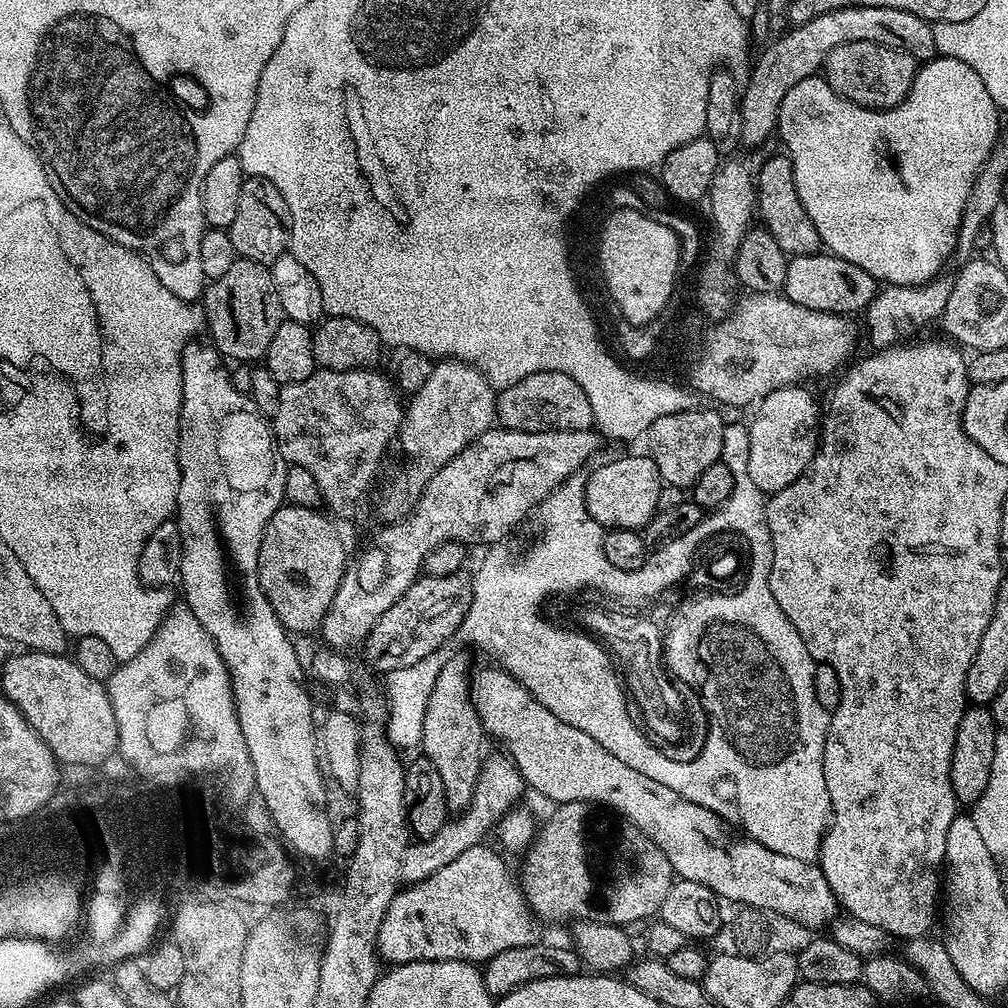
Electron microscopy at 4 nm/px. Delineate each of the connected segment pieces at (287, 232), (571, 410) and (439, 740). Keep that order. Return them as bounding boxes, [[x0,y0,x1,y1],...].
[[226,176,292,266],[496,372,594,432],[423,658,486,814]]

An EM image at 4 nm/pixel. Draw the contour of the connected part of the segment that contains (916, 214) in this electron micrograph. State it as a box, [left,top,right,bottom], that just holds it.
[778,55,1001,285]

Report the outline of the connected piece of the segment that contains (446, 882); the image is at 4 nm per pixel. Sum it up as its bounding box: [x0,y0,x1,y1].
[376,842,537,966]

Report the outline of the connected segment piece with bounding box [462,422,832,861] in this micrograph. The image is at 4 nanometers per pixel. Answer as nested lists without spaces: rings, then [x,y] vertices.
[[[725,423],[722,430],[722,450],[719,460],[726,466],[730,466],[730,474],[734,474],[734,488],[730,498],[719,508],[709,511],[686,534],[675,536],[674,539],[659,545],[644,561],[645,566],[650,566],[650,568],[646,567],[646,570],[648,570],[646,580],[650,580],[650,592],[648,592],[650,596],[648,598],[652,598],[656,594],[656,582],[654,580],[658,580],[658,592],[722,592],[722,596],[718,596],[718,598],[704,598],[700,602],[684,602],[682,604],[682,610],[680,610],[678,618],[674,620],[670,636],[668,636],[668,654],[666,654],[670,658],[670,664],[666,666],[668,676],[664,678],[664,686],[658,686],[658,720],[648,722],[648,740],[644,740],[632,728],[632,724],[628,722],[628,718],[624,714],[624,706],[622,706],[622,698],[628,694],[628,678],[630,678],[628,672],[636,672],[636,668],[632,666],[630,660],[616,660],[614,658],[616,652],[612,650],[612,644],[608,642],[608,638],[594,628],[582,628],[582,620],[578,618],[578,612],[584,610],[586,604],[594,604],[594,606],[588,606],[588,610],[600,610],[604,614],[618,614],[618,616],[636,620],[638,618],[636,604],[646,598],[644,592],[608,592],[608,590],[604,590],[604,588],[600,588],[592,582],[586,582],[584,586],[580,586],[584,580],[600,580],[604,576],[610,576],[608,570],[616,569],[607,560],[604,553],[600,523],[594,518],[590,518],[590,514],[584,505],[585,477],[583,475],[567,476],[538,505],[540,520],[544,523],[544,536],[538,537],[533,542],[532,549],[525,556],[512,557],[507,556],[504,552],[496,552],[500,550],[489,551],[492,553],[481,562],[476,576],[471,577],[472,601],[464,618],[462,632],[463,635],[468,635],[474,643],[485,648],[486,651],[493,652],[498,659],[512,660],[512,665],[507,665],[506,670],[514,679],[523,684],[527,692],[531,692],[535,700],[542,702],[542,706],[546,706],[546,710],[550,710],[550,714],[554,714],[558,718],[562,718],[562,722],[574,726],[574,730],[582,730],[582,734],[590,734],[590,738],[594,738],[594,742],[603,744],[606,750],[612,748],[610,754],[616,754],[616,744],[648,744],[648,752],[620,752],[620,757],[623,761],[628,761],[628,764],[633,764],[636,768],[639,768],[640,773],[655,776],[658,782],[662,782],[662,786],[670,786],[670,790],[674,790],[674,794],[682,794],[682,798],[686,798],[706,810],[717,812],[725,822],[735,826],[748,839],[757,840],[759,844],[774,850],[778,854],[786,854],[786,858],[815,861],[819,857],[820,844],[824,841],[824,833],[830,823],[832,814],[832,803],[830,802],[830,794],[826,790],[826,778],[824,777],[824,747],[826,746],[830,713],[824,709],[822,702],[818,702],[818,698],[814,698],[814,670],[817,661],[813,660],[810,650],[806,650],[806,642],[802,642],[802,634],[798,634],[798,630],[794,630],[790,618],[786,618],[786,614],[782,614],[782,606],[778,606],[778,602],[774,602],[774,594],[770,594],[772,539],[764,513],[765,493],[760,492],[758,486],[750,478],[748,471],[750,436],[747,423]]]

